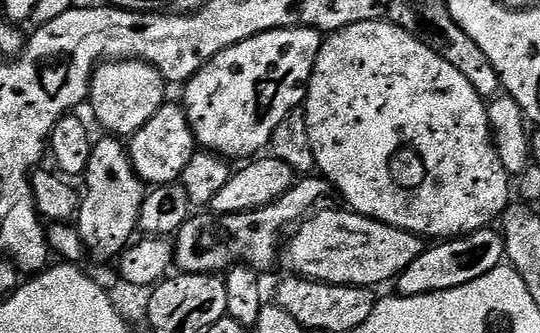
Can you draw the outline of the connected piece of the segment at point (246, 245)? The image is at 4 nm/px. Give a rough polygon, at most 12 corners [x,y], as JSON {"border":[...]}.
{"border":[[320,175],[262,208],[190,215],[176,271],[265,274],[322,203]]}

